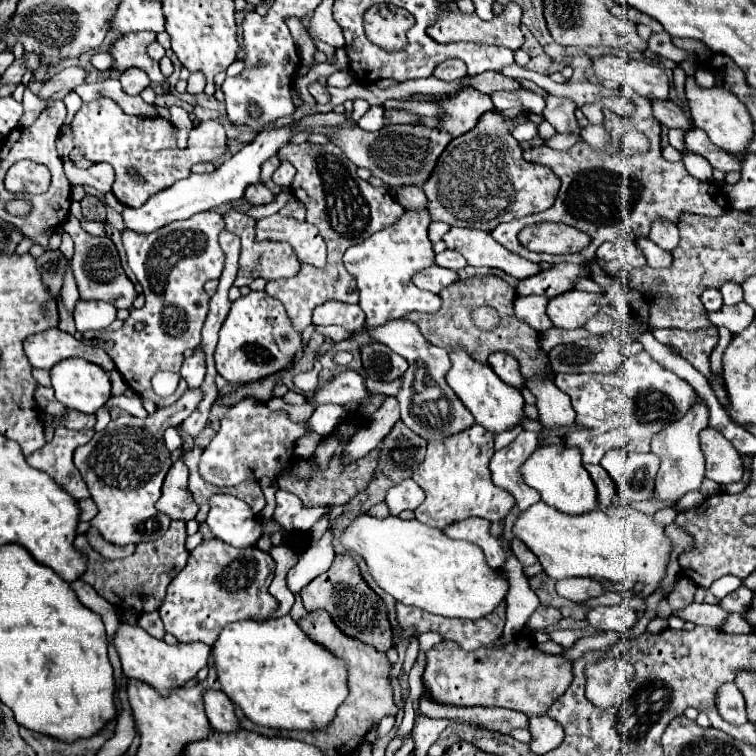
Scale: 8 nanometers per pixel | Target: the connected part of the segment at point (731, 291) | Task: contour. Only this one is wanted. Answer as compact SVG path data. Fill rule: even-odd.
M725 282L721 288L721 294L723 294L723 302L725 304L737 304L743 300L743 290L737 282Z

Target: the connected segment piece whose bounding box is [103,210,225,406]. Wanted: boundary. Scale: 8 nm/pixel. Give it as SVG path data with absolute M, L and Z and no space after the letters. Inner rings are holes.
M215 210L199 212L193 218L171 222L153 234L137 234L123 230L123 246L127 252L127 262L139 284L143 286L145 306L133 310L125 320L123 328L117 332L103 334L113 340L115 346L109 350L115 368L123 374L127 386L141 398L149 398L155 406L175 404L187 390L187 382L179 380L179 388L169 398L159 398L151 390L151 378L159 370L179 372L183 364L183 350L193 348L201 342L201 328L207 318L209 296L203 284L211 278L219 278L223 272L223 250L217 242L219 234L225 230L223 216ZM143 322L143 330L135 332L135 324Z

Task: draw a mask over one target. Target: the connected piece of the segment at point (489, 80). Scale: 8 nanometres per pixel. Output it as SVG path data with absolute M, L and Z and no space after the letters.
M483 72L475 78L471 78L471 82L467 86L473 86L477 88L479 92L493 92L493 90L517 90L517 88L523 88L519 80L515 78L509 78L501 72Z

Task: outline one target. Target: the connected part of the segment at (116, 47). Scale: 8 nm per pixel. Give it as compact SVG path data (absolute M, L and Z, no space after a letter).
M135 32L135 34L121 36L111 48L111 54L115 58L113 70L123 72L135 66L135 68L145 70L153 82L163 82L159 64L155 64L147 56L147 50L145 50L153 40L155 40L155 32Z

